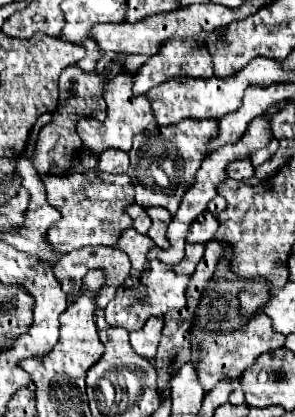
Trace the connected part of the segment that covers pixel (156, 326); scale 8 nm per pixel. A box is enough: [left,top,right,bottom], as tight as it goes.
[130,318,164,360]

